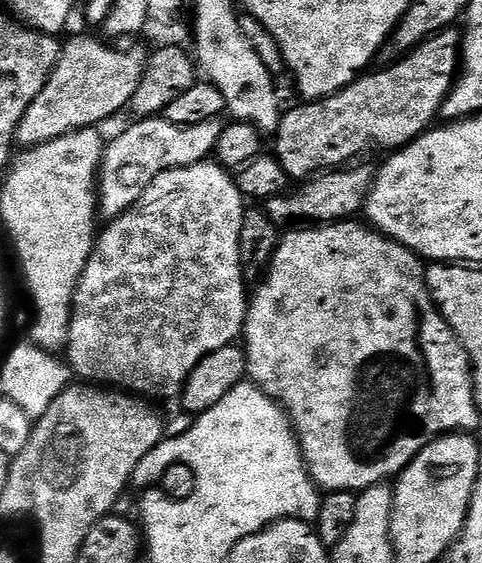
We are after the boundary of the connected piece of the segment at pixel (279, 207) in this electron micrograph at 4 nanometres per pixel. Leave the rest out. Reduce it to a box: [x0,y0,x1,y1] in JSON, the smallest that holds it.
[265,171,367,231]

